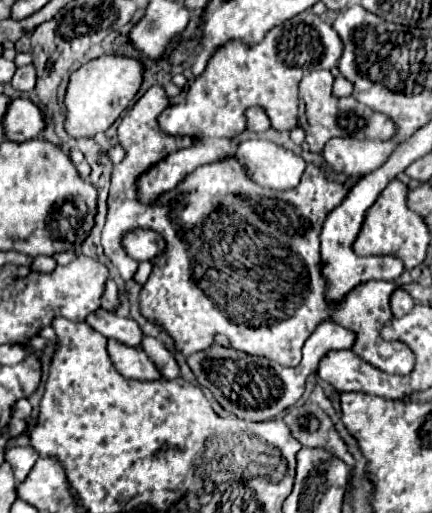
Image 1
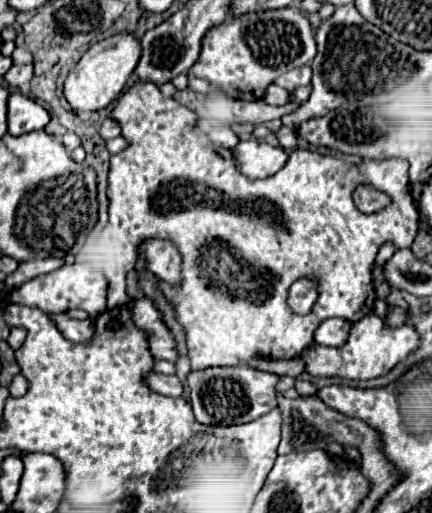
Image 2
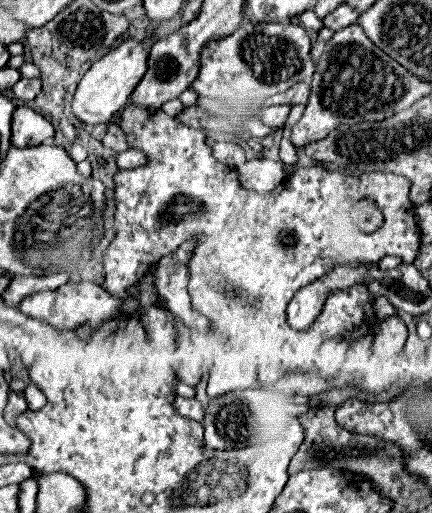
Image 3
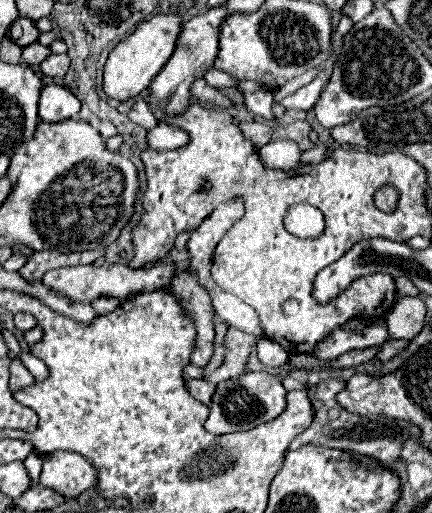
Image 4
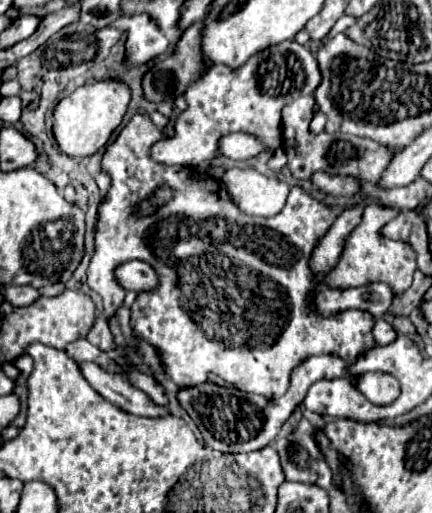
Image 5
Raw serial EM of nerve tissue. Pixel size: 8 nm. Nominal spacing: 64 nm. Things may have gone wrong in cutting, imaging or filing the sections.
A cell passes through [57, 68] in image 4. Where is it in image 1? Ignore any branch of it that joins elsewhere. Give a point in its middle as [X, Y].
[25, 80]

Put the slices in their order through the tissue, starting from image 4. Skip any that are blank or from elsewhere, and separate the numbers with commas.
4, 3, 2, 5, 1

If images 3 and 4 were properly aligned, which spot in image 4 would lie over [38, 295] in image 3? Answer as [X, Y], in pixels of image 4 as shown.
[60, 272]

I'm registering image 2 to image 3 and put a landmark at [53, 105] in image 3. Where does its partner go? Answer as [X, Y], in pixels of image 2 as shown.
[51, 91]

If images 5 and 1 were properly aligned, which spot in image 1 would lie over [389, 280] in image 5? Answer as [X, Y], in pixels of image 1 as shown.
[406, 252]

